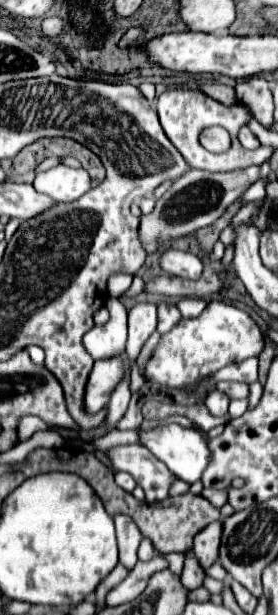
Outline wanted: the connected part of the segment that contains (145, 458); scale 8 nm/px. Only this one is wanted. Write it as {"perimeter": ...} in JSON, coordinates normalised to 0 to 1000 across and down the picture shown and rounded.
{"perimeter":[[[500,722],[414,725],[385,735],[406,764],[464,767],[514,793],[529,816],[579,816],[608,807],[615,787],[637,780],[529,728]]]}

